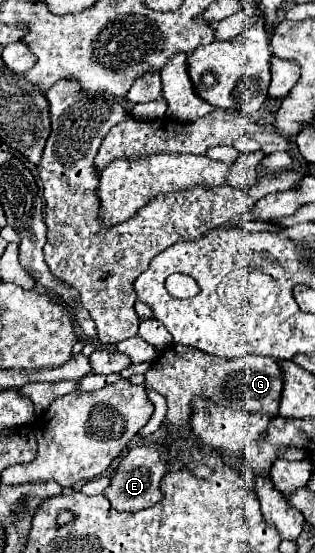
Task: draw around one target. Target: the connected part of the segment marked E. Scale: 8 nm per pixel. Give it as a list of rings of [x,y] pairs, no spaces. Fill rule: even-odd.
[[[157,444],[135,446],[129,450],[129,454],[117,466],[115,476],[111,478],[111,484],[105,488],[103,496],[111,502],[111,506],[115,510],[121,510],[121,512],[137,512],[137,510],[151,508],[163,498],[163,494],[159,490],[159,482],[165,476],[165,466],[167,466],[167,458],[165,458],[165,450],[161,446],[157,446]]]

